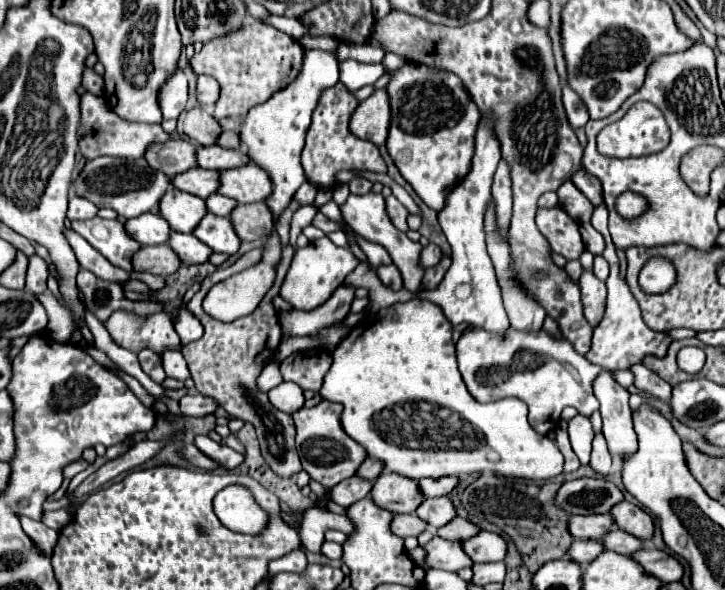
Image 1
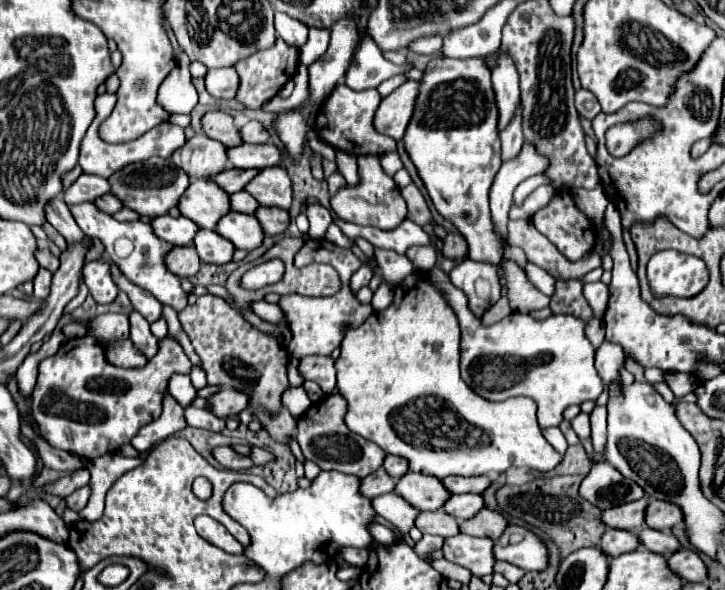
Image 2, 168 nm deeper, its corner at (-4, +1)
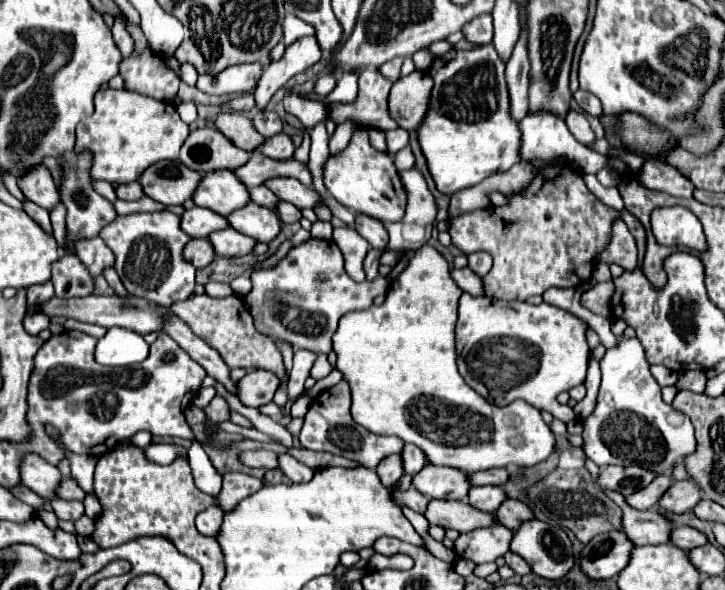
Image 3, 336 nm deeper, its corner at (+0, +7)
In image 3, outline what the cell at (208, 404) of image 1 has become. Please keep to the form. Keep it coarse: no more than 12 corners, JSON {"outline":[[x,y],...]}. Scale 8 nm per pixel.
{"outline":[[251,371],[239,381],[239,399],[267,405],[279,387],[271,371]]}

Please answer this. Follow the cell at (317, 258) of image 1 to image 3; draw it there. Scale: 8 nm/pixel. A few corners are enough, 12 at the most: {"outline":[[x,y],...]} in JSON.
{"outline":[[333,241],[253,269],[263,335],[329,353],[339,319],[389,283],[355,283]]}

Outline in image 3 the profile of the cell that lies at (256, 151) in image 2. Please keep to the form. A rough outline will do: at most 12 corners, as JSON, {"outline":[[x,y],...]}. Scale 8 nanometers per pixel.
{"outline":[[289,135],[265,139],[261,151],[271,159],[291,159],[295,153]]}

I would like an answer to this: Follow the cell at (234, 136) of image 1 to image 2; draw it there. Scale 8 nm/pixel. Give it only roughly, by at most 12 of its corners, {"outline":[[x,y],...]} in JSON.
{"outline":[[249,121],[241,127],[245,143],[267,143],[269,131]]}

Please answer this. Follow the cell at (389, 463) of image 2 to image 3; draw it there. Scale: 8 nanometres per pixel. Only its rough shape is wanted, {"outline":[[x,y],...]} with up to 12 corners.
{"outline":[[405,445],[405,473],[415,475],[427,465],[419,447]]}

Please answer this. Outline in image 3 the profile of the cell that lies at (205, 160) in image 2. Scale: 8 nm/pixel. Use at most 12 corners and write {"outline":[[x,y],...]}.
{"outline":[[219,129],[189,133],[179,157],[193,171],[237,169],[249,153]]}

